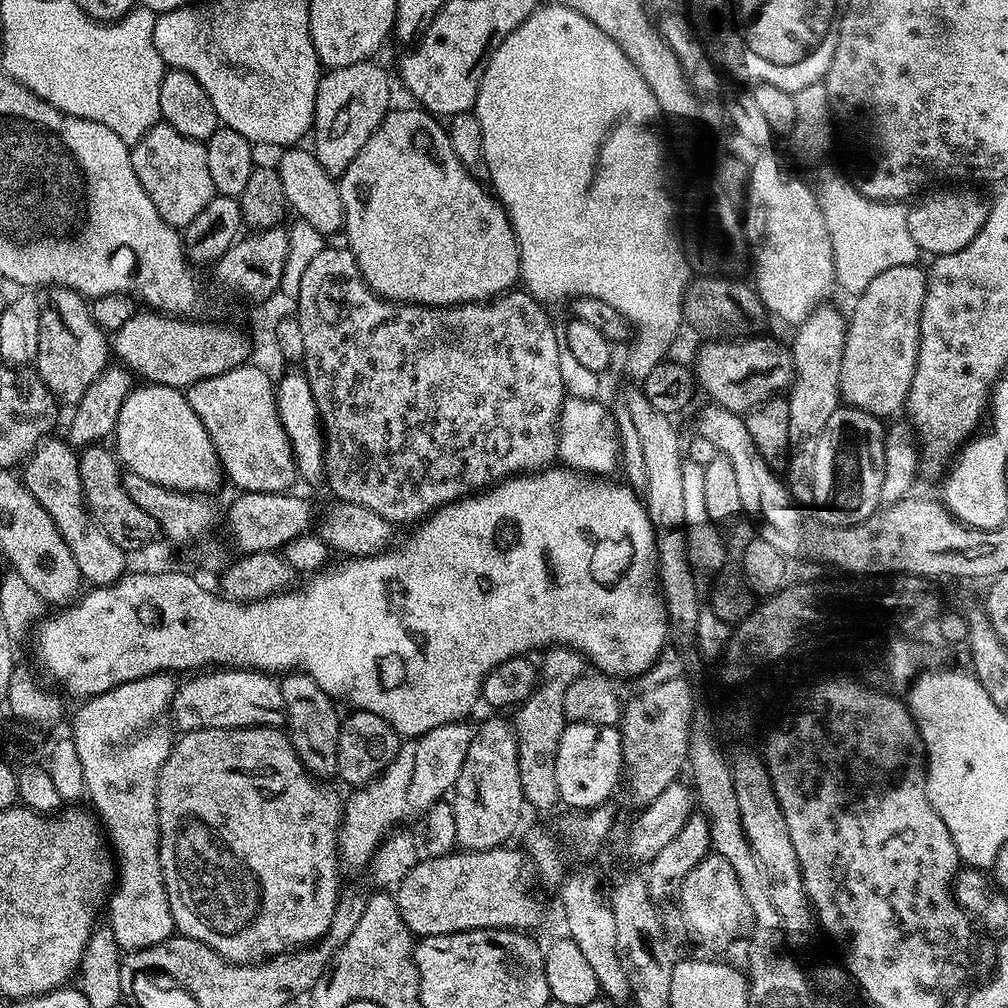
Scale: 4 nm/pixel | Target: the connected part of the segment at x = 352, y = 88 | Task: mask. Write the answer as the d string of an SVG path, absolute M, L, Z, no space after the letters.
M366 59L354 66L333 68L325 71L320 78L312 119L314 135L311 137L311 147L315 151L318 163L334 178L339 177L340 173L346 170L346 166L350 166L350 162L354 162L354 154L358 154L358 150L366 146L366 138L370 138L370 134L378 130L378 126L390 111L388 103L392 100L392 88L388 85L388 76L378 65L372 63L376 62Z

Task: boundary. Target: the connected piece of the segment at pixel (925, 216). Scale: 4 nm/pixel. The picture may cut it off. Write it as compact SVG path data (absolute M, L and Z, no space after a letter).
M932 190L929 192L932 192L929 194L929 196L921 195L919 199L920 201L917 202L916 205L911 205L911 207L908 208L908 226L910 228L910 238L914 238L914 242L916 245L919 246L921 253L927 254L929 252L929 257L935 258L937 256L945 256L946 254L954 254L958 250L962 250L965 248L970 241L978 234L978 230L981 226L984 224L984 219L988 217L988 210L989 205L987 203L984 204L982 201L979 200L978 197L975 196L972 192L936 192L940 190Z

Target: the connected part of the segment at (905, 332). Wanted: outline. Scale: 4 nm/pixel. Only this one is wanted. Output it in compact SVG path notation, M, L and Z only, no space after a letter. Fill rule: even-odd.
M919 263L910 266L894 266L894 270L885 270L878 274L866 290L855 297L856 305L852 316L847 317L848 333L842 354L842 374L840 375L840 394L845 405L860 408L877 418L892 416L903 409L908 402L910 382L916 369L918 346L920 345L920 315L922 302L926 298L925 269Z

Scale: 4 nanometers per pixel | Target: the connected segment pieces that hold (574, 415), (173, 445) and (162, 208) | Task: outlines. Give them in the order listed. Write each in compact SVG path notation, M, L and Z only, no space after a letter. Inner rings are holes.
M565 399L558 429L560 442L557 457L565 467L575 471L610 476L614 470L617 471L620 464L621 441L611 409L600 403L597 399Z
M145 383L133 387L118 414L114 441L115 455L127 471L142 474L149 482L179 492L212 494L222 484L222 473L215 448L206 428L194 414L187 395L181 389Z
M158 122L142 139L131 145L130 151L134 174L138 174L138 182L142 182L142 190L146 190L158 214L171 228L187 228L198 214L202 214L202 206L206 206L216 192L204 144L184 137L170 124Z

